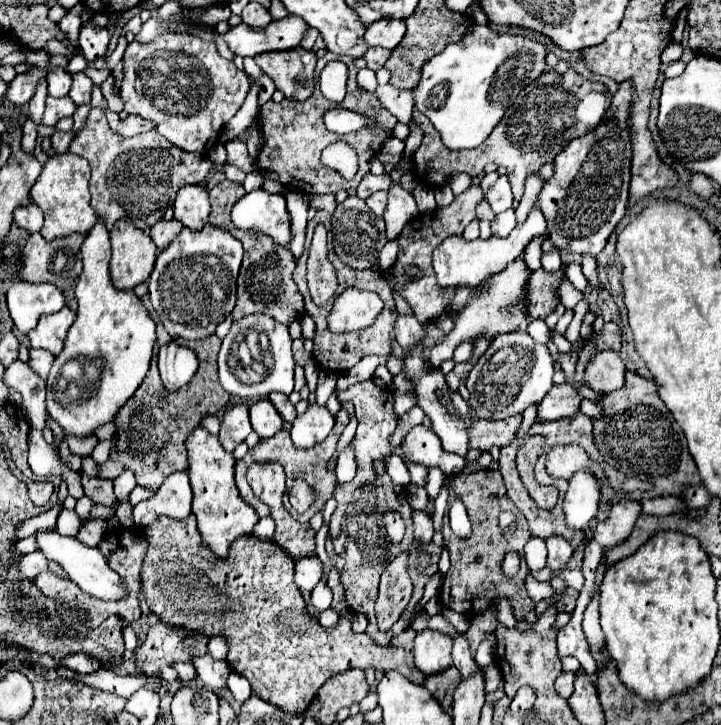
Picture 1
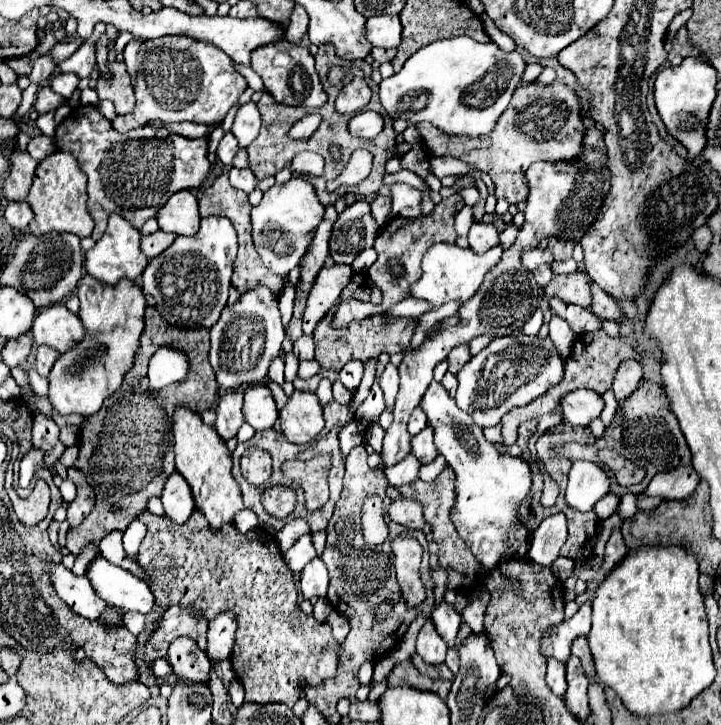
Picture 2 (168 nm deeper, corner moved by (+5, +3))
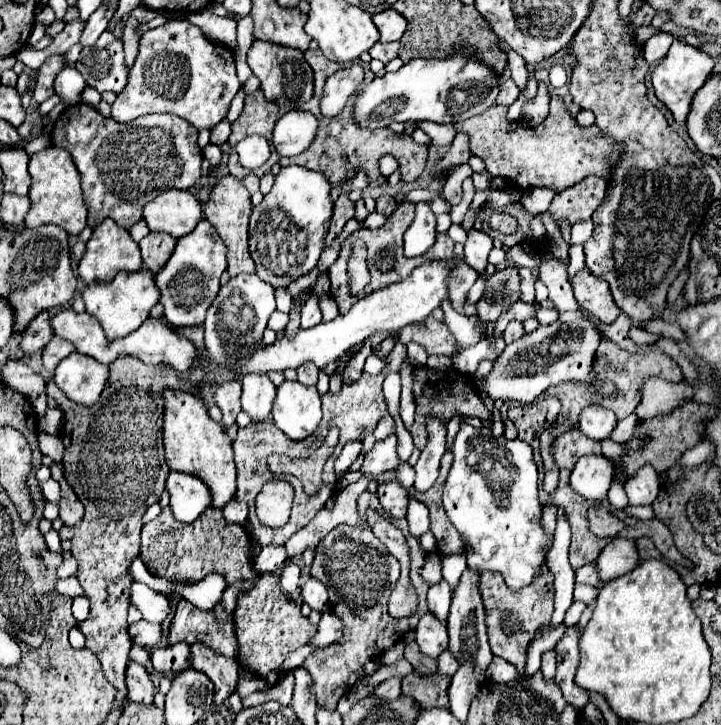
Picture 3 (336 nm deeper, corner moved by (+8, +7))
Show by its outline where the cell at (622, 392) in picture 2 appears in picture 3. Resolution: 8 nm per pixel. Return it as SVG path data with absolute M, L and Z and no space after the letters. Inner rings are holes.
M647 377L647 381L643 383L643 389L639 391L643 397L643 411L637 409L635 411L637 417L669 413L671 409L675 409L677 405L693 397L693 393L685 383L669 383L669 381L663 381L661 377Z

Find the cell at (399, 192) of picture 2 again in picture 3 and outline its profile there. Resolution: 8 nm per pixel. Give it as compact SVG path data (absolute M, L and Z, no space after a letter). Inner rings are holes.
M429 203L415 205L415 221L405 233L405 253L407 257L423 255L435 243L435 215Z

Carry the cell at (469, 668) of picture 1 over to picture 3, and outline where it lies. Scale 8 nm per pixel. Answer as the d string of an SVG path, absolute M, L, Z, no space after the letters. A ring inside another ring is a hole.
M439 581L435 585L429 587L429 593L427 593L427 605L429 605L429 611L439 619L439 621L447 621L447 613L449 613L449 607L451 607L451 589L445 581Z

